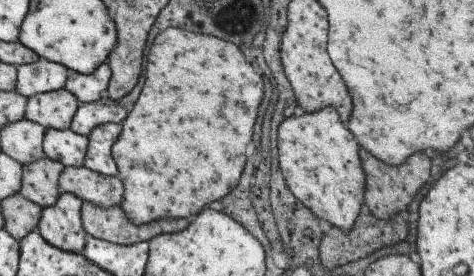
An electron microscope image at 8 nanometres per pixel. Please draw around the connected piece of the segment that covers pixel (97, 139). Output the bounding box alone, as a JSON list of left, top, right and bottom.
[83,123,122,177]

